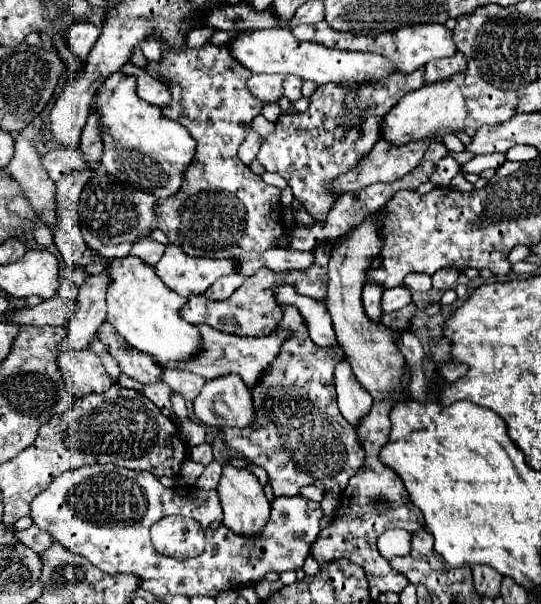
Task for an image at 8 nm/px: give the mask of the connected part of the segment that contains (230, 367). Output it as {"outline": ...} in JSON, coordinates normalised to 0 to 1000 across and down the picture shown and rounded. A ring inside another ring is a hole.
{"outline":[[[370,538],[366,545],[373,555],[373,568],[377,568],[377,578],[370,581],[370,588],[359,591],[355,598],[314,601],[307,608],[311,611],[340,611],[340,614],[362,618],[377,627],[399,627],[399,624],[433,618],[433,621],[444,621],[444,627],[455,634],[458,644],[466,644],[481,631],[481,621],[488,621],[488,614],[495,614],[495,608],[503,604],[503,594],[510,594],[514,581],[518,581],[521,568],[540,558],[540,548],[506,548],[503,555],[492,555],[492,558],[436,558],[436,555],[399,548],[384,538]]]}

